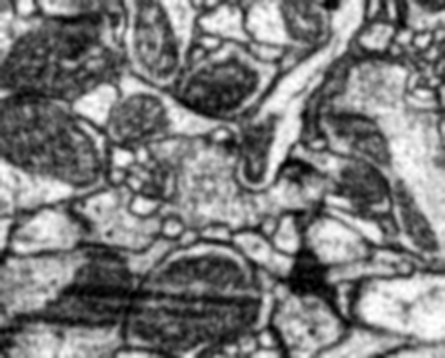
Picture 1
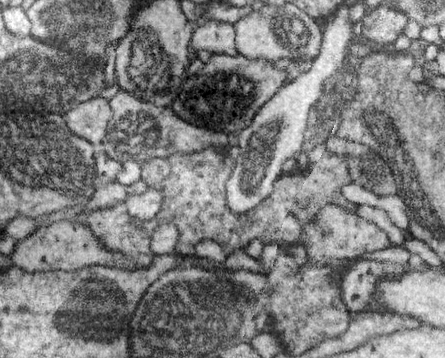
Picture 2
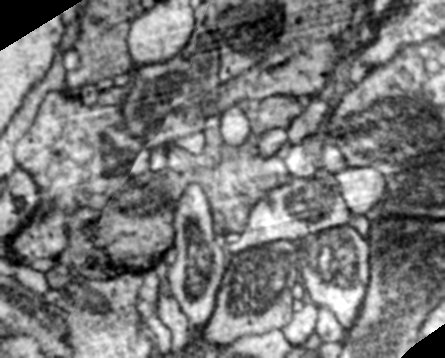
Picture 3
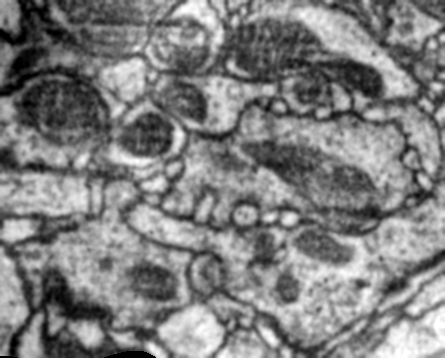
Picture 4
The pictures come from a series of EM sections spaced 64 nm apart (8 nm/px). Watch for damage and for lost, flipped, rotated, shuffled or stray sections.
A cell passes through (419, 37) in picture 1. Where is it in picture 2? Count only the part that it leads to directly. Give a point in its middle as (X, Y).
(429, 35)

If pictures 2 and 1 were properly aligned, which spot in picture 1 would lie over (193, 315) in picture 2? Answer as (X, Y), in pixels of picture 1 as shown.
(199, 301)

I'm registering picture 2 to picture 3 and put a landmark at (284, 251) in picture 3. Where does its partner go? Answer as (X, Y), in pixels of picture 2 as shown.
(189, 107)

